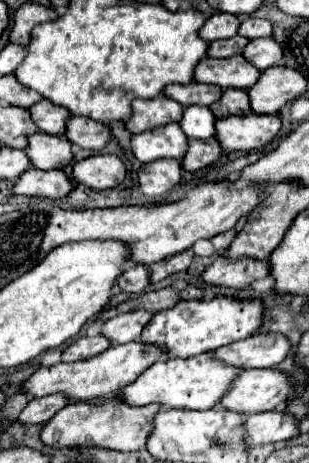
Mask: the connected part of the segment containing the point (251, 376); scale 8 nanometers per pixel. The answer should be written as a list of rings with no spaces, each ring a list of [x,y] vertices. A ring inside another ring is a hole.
[[[275,368],[241,370],[241,376],[233,380],[219,406],[245,416],[253,412],[271,412],[287,402],[289,388],[289,376]]]

